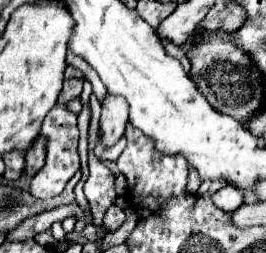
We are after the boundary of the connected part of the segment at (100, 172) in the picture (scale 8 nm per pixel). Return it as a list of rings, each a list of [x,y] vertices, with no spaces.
[[[94,93],[90,96],[90,108],[91,119],[88,130],[87,157],[89,177],[87,177],[85,185],[83,185],[83,191],[85,191],[85,197],[87,197],[89,205],[91,205],[91,213],[95,213],[95,225],[101,225],[103,215],[115,203],[117,193],[115,193],[115,175],[111,173],[111,169],[103,161],[97,161],[97,155],[95,155],[101,104]]]

